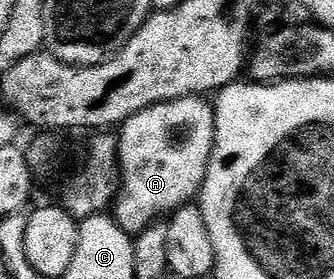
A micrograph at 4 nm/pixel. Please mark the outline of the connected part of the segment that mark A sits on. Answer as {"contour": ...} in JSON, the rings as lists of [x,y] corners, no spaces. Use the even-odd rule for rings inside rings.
{"contour":[[[202,95],[166,100],[164,104],[154,104],[133,114],[123,121],[121,131],[117,136],[121,179],[119,193],[115,195],[113,215],[121,230],[138,234],[156,223],[162,217],[159,216],[162,212],[170,214],[198,197],[203,180],[207,177],[207,164],[215,145],[215,110],[212,101]]]}

